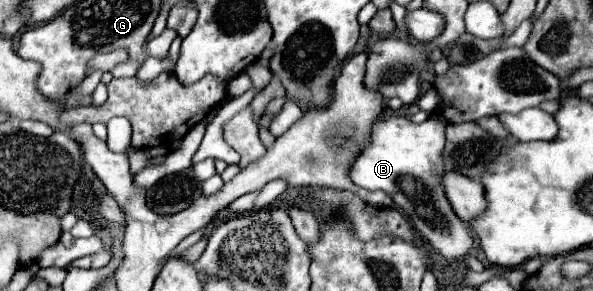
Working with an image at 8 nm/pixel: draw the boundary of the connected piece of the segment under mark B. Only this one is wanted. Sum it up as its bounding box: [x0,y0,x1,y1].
[350,116,474,260]

